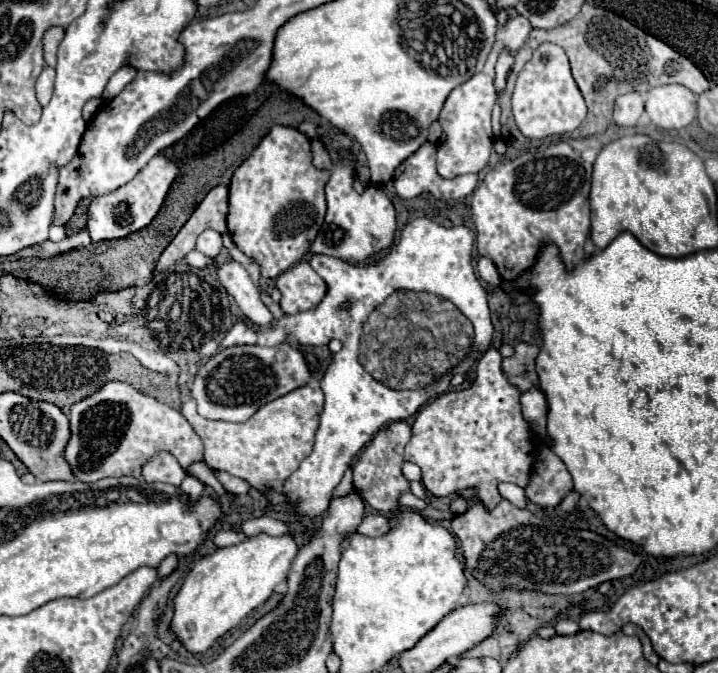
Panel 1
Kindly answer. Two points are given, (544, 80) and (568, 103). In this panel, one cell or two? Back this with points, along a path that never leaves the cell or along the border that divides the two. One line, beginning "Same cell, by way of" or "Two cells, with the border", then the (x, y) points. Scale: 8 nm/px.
Same cell, by way of (556, 93)

